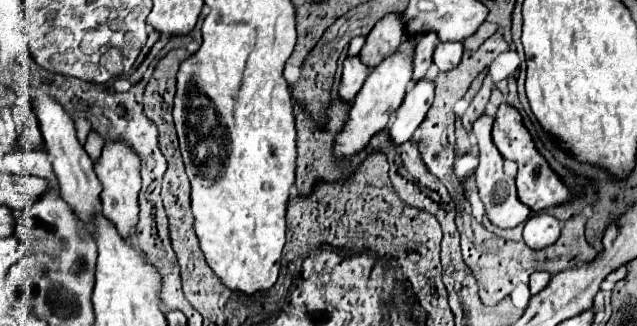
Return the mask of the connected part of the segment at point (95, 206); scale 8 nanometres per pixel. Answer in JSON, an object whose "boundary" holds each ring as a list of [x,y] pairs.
{"boundary":[[[40,86],[32,88],[32,108],[36,112],[42,136],[44,136],[44,146],[46,146],[46,154],[52,162],[54,174],[58,178],[60,184],[60,194],[64,194],[64,200],[74,206],[76,214],[84,220],[84,222],[92,222],[94,212],[100,210],[100,182],[92,170],[92,160],[88,156],[88,152],[84,150],[84,146],[78,142],[76,138],[76,128],[74,122],[70,118],[70,114],[64,110],[64,106],[54,100],[46,90],[42,90]]]}

